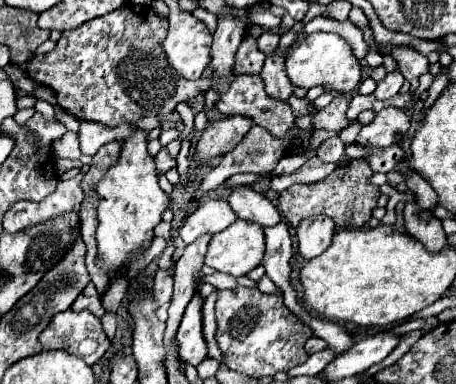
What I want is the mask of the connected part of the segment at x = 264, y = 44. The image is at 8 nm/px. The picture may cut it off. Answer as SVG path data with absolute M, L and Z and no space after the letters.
M264 32L264 34L258 38L258 48L268 56L268 54L272 54L272 52L276 50L278 40L280 40L280 36L276 36L276 34L272 34L272 32Z

